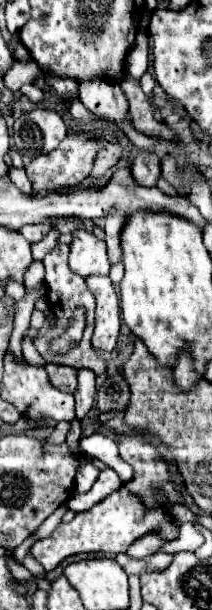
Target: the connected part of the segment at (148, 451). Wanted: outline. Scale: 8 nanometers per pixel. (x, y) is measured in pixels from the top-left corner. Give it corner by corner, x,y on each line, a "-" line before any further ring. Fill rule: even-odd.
116,436
120,456
134,468
134,476
130,482
122,484
120,490
106,496
102,502
98,502
88,512
76,514
76,518
68,524
60,522
56,530
44,538
34,542
32,556
46,568
46,572
52,572
62,560
74,554
84,552
104,552
104,554
120,554
126,552
132,542
146,534
158,534
162,540
176,540
178,538
178,522
172,516
172,506
184,504
180,490
174,486
168,470
168,462
158,454
152,442
140,438
140,436
-
156,492
164,494
164,500
156,498

